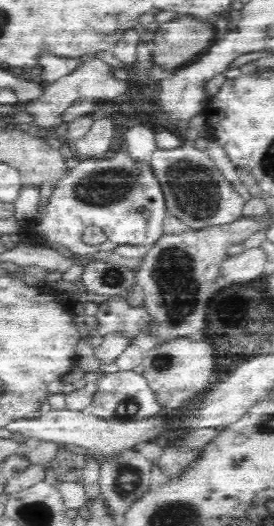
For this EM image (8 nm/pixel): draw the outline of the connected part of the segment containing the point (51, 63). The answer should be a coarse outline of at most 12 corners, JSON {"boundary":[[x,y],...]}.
{"boundary":[[45,49],[36,55],[38,82],[45,90],[71,73],[79,58]]}

